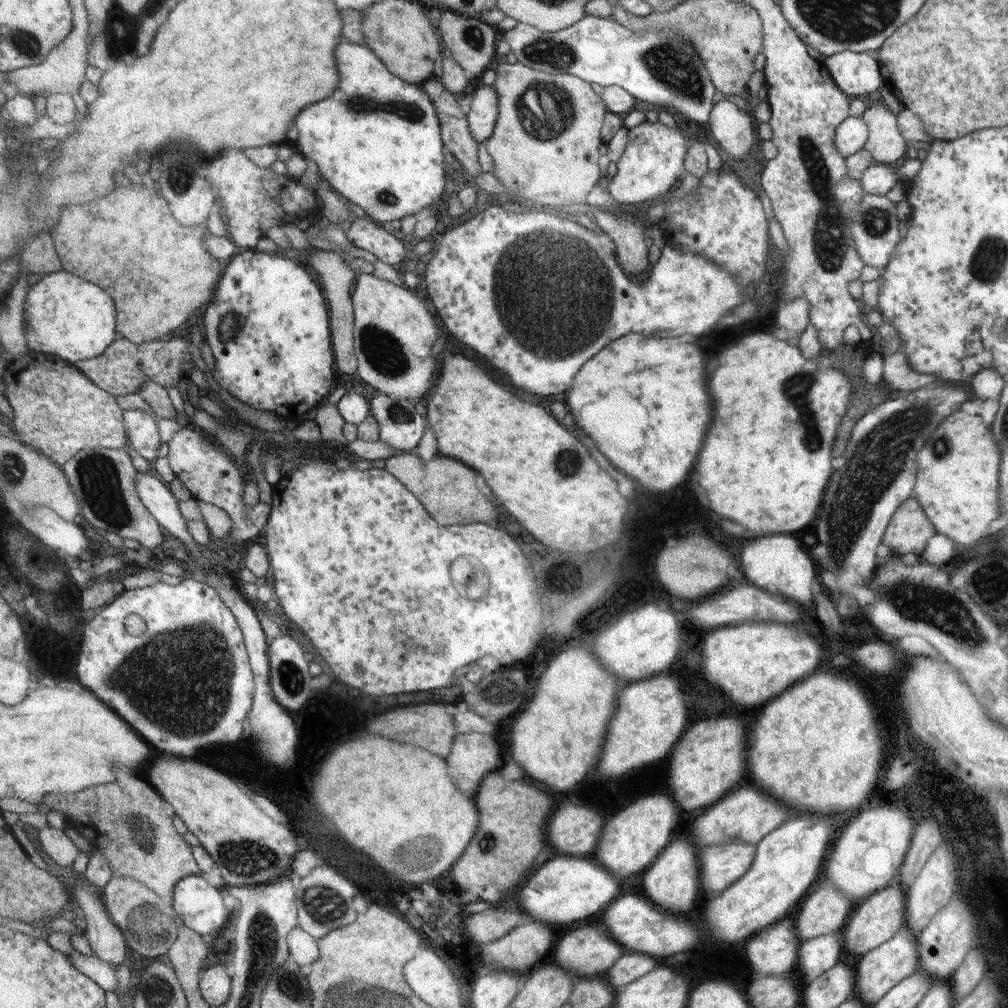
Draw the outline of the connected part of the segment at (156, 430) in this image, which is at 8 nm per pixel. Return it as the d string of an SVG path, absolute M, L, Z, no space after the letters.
M142 410L125 411L124 416L130 433L130 446L134 446L144 458L155 463L160 458L163 443L158 420Z

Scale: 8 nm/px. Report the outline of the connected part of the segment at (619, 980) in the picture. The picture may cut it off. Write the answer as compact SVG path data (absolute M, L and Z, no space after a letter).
M625 953L615 966L611 968L606 977L616 990L622 989L640 978L644 978L659 967L658 959L649 954Z

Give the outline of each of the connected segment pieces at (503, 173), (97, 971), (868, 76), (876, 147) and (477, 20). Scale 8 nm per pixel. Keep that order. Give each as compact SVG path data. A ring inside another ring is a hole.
M502 63L498 68L496 92L500 93L500 118L494 136L486 143L495 163L494 176L504 182L510 195L530 200L551 210L571 204L586 204L602 180L603 130L608 107L603 96L587 80L572 73L552 74L517 63Z
M75 952L71 959L76 968L103 985L108 992L118 992L120 978L118 978L117 966L104 962L98 956L88 956L78 952Z
M842 51L824 62L834 84L852 98L866 96L884 86L878 63L871 53Z
M874 104L867 108L862 120L868 128L868 138L863 148L868 150L876 164L892 164L898 162L906 153L907 142L898 128L898 117L884 108L882 104Z
M445 9L436 12L437 27L440 34L444 36L444 42L452 50L453 56L472 75L482 77L486 68L494 62L498 54L499 41L502 39L503 31L499 27L488 24L481 17L464 16L453 10Z

